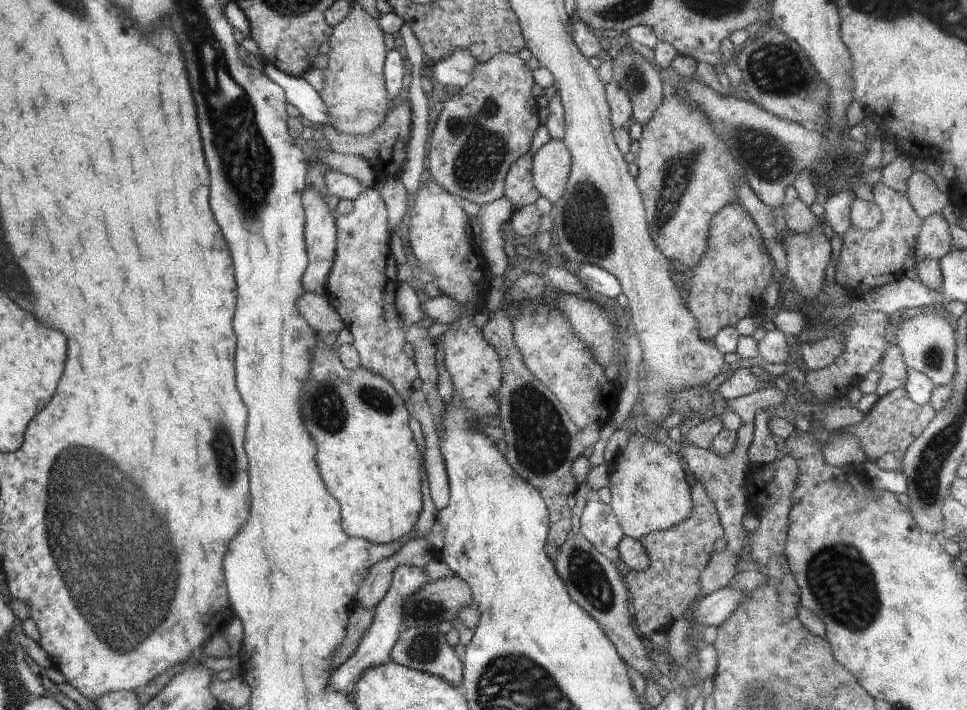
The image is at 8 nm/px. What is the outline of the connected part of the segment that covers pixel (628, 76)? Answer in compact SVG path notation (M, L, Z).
M628 44L613 61L612 78L628 93L632 103L632 122L642 127L654 116L665 100L662 94L663 73L654 60L648 60Z

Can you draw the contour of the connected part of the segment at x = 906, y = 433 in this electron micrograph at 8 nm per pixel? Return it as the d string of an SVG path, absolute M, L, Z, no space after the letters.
M900 388L879 398L874 408L864 415L860 424L844 428L844 434L852 434L860 440L860 446L866 454L866 460L874 463L884 454L894 454L902 460L910 444L928 428L928 424L936 417L936 410L930 404L918 405L908 397L906 390Z

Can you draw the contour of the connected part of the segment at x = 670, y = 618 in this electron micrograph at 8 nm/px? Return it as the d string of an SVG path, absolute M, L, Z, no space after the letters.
M689 480L690 495L692 496L692 514L688 521L659 532L650 532L639 539L640 544L650 560L650 567L644 571L630 571L623 578L626 589L630 594L630 608L636 632L642 636L652 633L666 633L673 622L683 616L689 607L690 601L699 593L700 574L703 574L708 562L714 553L714 543L718 538L725 537L724 530L719 522L718 512L708 498L704 486L697 480Z

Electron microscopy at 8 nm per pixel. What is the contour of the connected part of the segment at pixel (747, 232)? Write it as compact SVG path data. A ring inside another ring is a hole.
M728 204L718 214L712 216L708 230L708 250L700 258L698 266L689 270L690 280L685 287L688 299L685 300L686 308L700 324L700 338L714 341L714 336L725 327L735 327L738 320L744 317L752 317L761 312L763 300L762 290L773 280L773 261L764 245L761 233L753 222L750 214L740 204ZM731 232L737 232L741 241L732 241Z

